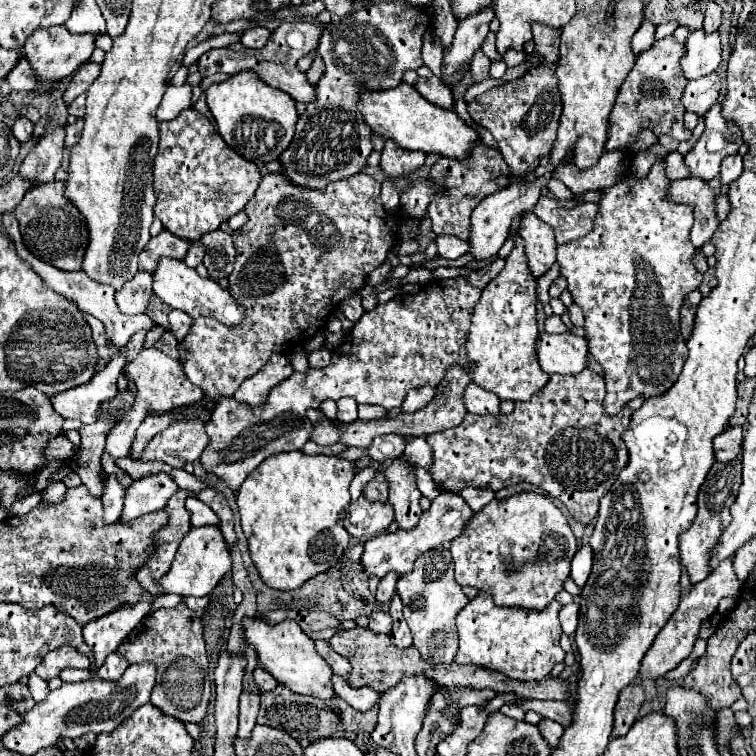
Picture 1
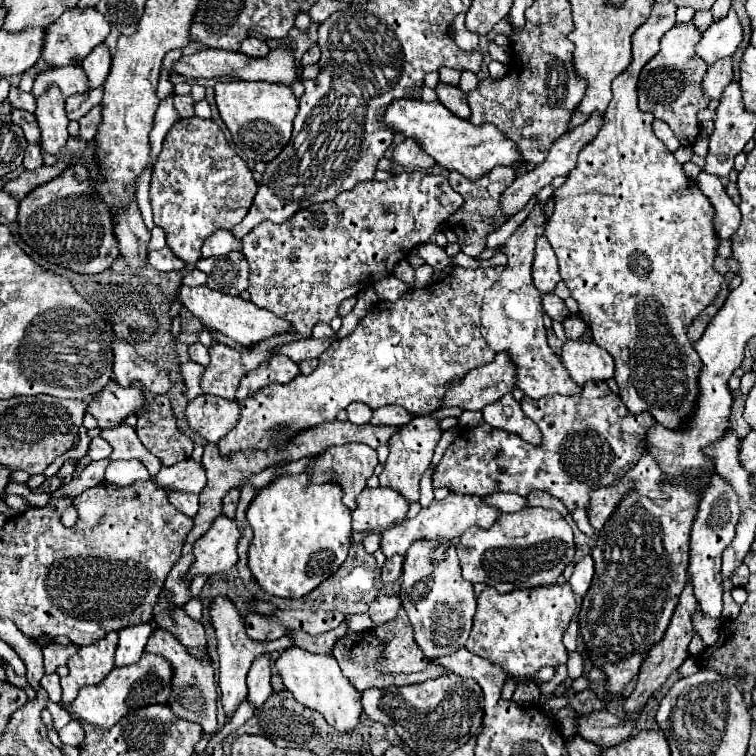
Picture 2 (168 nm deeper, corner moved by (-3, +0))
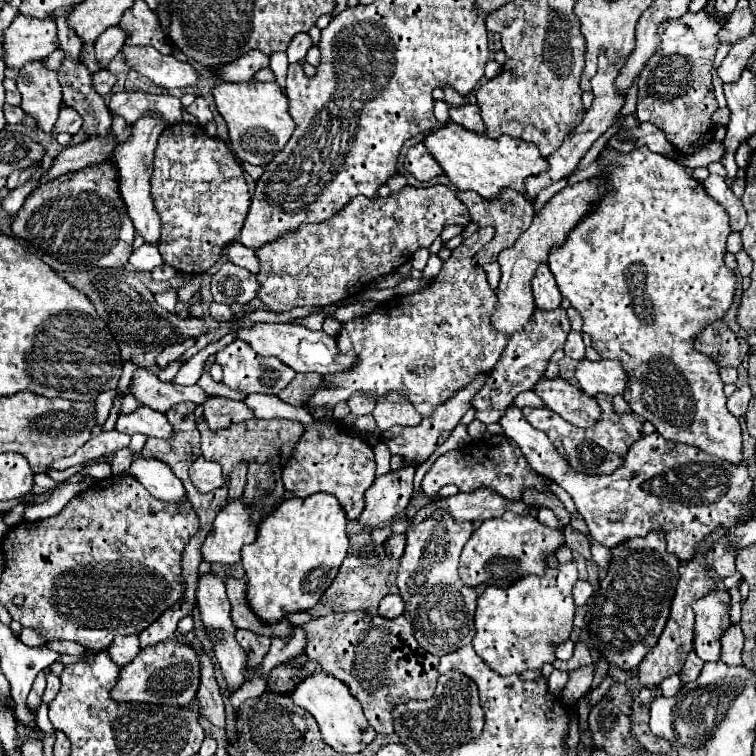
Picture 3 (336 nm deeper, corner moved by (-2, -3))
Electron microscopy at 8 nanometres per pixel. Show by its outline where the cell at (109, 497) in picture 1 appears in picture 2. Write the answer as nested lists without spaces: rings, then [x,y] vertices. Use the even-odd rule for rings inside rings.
[[[115,460],[105,470],[105,480],[115,482],[119,486],[133,484],[135,480],[147,480],[151,478],[147,468],[139,460]]]

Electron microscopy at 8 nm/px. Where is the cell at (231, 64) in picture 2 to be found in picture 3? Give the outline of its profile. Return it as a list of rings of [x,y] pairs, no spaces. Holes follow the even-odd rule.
[[[124,45],[126,63],[130,69],[152,79],[164,89],[194,85],[202,75],[188,61],[178,61],[174,55],[162,55],[154,47],[128,47]]]

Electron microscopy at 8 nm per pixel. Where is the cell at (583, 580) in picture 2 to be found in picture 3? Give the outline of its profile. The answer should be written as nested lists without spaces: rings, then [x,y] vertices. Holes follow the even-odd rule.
[[[580,579],[580,581],[574,585],[572,593],[574,593],[574,603],[576,603],[576,605],[584,605],[584,603],[588,601],[588,597],[594,593],[594,587],[592,587],[588,581],[582,581],[582,579]]]

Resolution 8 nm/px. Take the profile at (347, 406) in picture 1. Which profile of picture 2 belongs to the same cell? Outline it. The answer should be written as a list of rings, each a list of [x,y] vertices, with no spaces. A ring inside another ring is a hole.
[[[367,404],[347,406],[347,420],[351,424],[367,424],[371,420],[371,408],[367,408]]]

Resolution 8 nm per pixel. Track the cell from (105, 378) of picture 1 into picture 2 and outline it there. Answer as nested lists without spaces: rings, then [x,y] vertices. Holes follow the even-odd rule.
[[[115,382],[107,384],[101,394],[95,394],[87,408],[87,412],[95,416],[99,428],[115,428],[123,424],[129,414],[141,414],[145,410],[145,396],[139,388],[119,388]]]

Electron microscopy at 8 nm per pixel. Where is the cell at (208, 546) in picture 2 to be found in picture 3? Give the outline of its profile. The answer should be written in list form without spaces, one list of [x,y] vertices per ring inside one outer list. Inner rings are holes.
[[[228,501],[216,515],[214,527],[202,545],[202,559],[206,563],[232,565],[240,561],[240,549],[246,543],[254,543],[258,525],[250,523],[250,509],[238,501]]]

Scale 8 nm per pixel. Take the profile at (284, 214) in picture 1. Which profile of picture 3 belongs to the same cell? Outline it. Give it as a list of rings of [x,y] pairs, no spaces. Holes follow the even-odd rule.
[[[446,185],[412,187],[388,197],[354,197],[338,215],[322,223],[304,223],[274,243],[256,249],[260,261],[258,299],[266,309],[284,313],[302,305],[332,305],[368,289],[378,277],[394,273],[420,247],[430,247],[446,225],[470,223],[470,215]]]

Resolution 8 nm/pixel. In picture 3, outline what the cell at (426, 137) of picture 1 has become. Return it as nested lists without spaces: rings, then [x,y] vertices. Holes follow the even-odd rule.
[[[452,121],[436,127],[434,131],[428,131],[422,143],[438,161],[450,183],[454,183],[462,191],[478,191],[478,195],[482,195],[484,199],[498,197],[502,187],[512,187],[524,195],[524,179],[530,175],[538,175],[546,169],[546,159],[540,155],[534,143],[526,143],[510,135],[490,139],[484,133],[466,131]]]

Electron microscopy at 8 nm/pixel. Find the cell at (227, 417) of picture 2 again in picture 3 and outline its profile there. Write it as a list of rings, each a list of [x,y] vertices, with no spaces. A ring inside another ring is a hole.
[[[208,397],[202,403],[202,407],[204,407],[202,417],[210,431],[220,431],[234,423],[254,417],[254,413],[242,401],[234,401],[228,397]]]

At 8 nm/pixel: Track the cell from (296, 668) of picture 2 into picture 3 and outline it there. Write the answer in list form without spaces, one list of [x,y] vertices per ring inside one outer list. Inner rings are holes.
[[[316,671],[302,679],[290,697],[298,707],[314,715],[320,725],[322,739],[338,753],[358,753],[376,737],[376,731],[366,721],[358,699],[350,693],[350,687],[340,679],[334,679],[334,675],[326,675],[326,671]]]

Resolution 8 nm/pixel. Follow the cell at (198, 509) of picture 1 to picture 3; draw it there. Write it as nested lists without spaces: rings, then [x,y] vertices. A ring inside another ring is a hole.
[[[138,459],[132,463],[128,473],[136,477],[160,501],[182,505],[188,499],[184,483],[172,475],[166,463],[160,463],[158,459]]]

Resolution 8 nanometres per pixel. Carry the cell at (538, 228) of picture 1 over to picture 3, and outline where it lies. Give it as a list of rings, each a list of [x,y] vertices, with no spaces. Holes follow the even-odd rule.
[[[542,263],[538,267],[538,271],[532,279],[532,291],[534,291],[534,299],[536,299],[538,309],[554,309],[560,305],[562,295],[556,287],[556,279],[552,277],[548,263]]]

